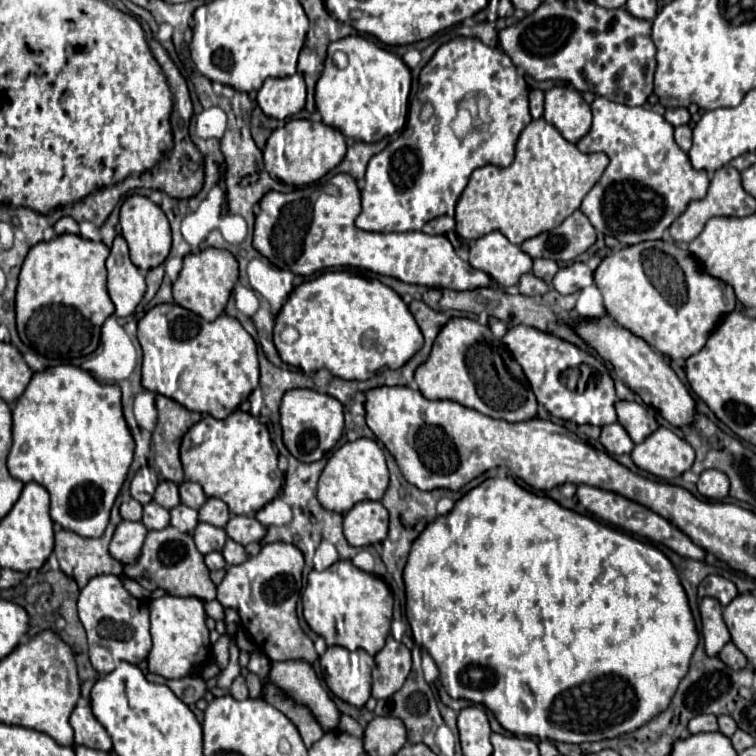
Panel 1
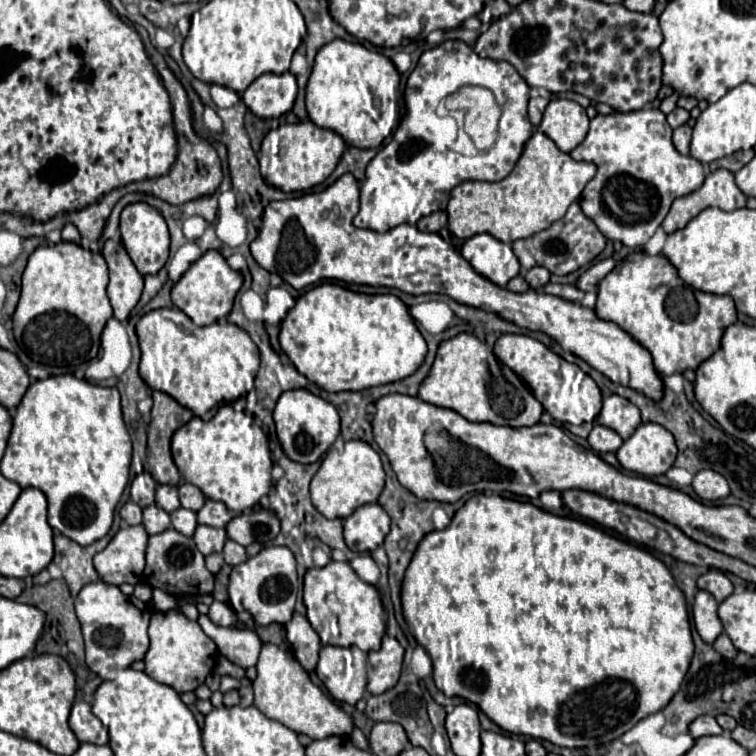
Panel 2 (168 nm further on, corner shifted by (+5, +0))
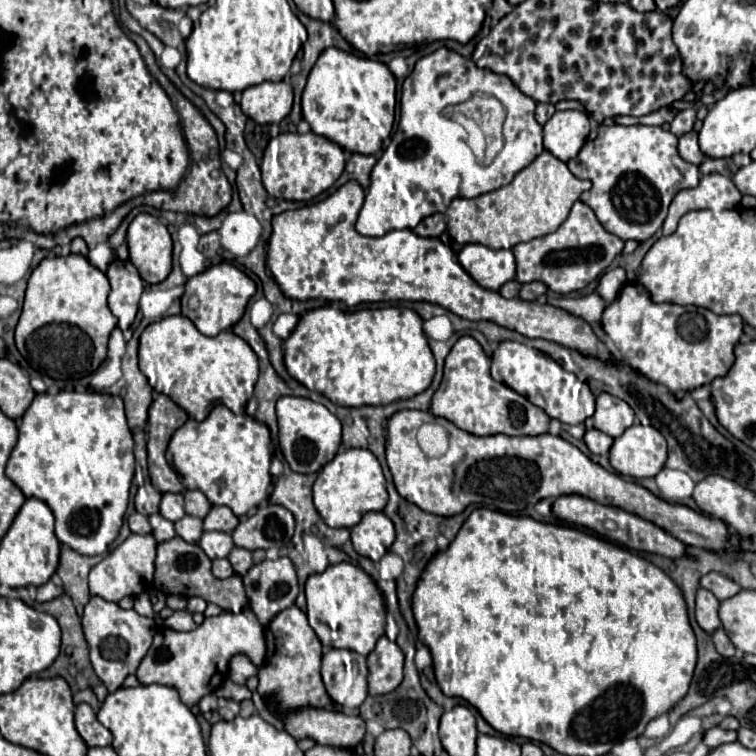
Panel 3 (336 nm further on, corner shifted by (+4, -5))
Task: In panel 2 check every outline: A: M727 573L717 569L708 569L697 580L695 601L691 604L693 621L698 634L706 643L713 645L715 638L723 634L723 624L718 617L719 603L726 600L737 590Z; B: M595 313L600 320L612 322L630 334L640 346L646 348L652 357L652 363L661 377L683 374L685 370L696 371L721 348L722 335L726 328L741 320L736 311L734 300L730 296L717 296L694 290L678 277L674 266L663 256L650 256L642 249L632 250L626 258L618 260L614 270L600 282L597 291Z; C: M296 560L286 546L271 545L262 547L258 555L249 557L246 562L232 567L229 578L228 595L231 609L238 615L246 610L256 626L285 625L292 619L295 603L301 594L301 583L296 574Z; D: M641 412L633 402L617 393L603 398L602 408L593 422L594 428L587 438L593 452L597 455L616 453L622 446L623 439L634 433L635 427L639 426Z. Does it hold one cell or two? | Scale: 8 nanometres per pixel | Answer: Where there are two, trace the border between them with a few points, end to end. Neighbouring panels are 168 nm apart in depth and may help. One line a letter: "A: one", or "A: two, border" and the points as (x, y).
A: two, border (697, 589), (709, 591), (718, 603)
B: one
C: one
D: two, border (596, 421), (611, 428), (622, 439)

